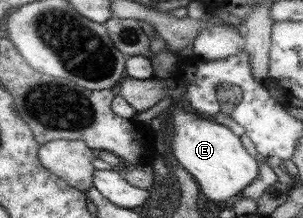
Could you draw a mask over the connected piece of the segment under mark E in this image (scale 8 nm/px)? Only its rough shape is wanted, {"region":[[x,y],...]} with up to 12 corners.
{"region":[[178,107],[171,151],[209,201],[257,178],[259,159],[221,124]]}

